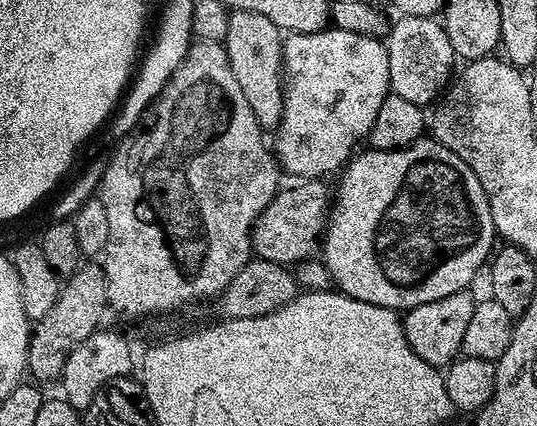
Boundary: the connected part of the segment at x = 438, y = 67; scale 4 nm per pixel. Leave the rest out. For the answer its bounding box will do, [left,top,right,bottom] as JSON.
[384,16,455,106]

